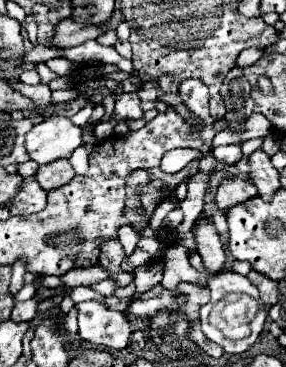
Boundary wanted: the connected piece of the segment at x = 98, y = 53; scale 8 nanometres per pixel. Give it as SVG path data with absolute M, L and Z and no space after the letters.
M97 40L85 42L81 46L59 50L59 56L77 62L77 64L115 64L119 70L125 70L131 74L131 62L127 58L121 58L113 46L101 46Z

